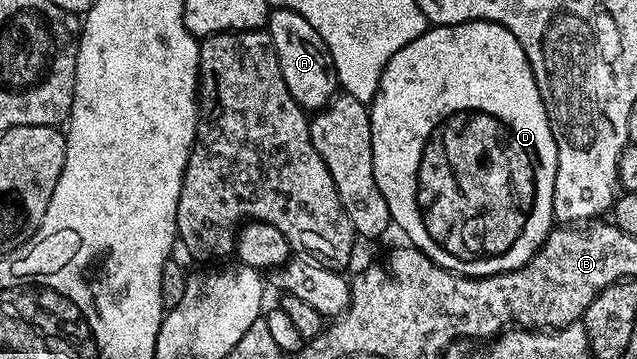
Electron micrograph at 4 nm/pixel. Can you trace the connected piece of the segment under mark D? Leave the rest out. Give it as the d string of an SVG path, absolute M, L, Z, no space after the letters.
M474 20L428 27L427 31L413 38L409 46L401 46L401 50L389 58L375 96L371 99L369 111L373 134L373 174L381 194L385 194L385 202L389 202L389 214L394 227L399 227L411 239L408 240L410 247L421 249L437 266L462 276L492 276L512 272L525 266L525 262L537 254L556 223L553 214L553 182L557 178L557 142L553 138L545 102L529 66L529 58L525 58L521 42L517 42L517 38L513 38L505 26L488 20Z

